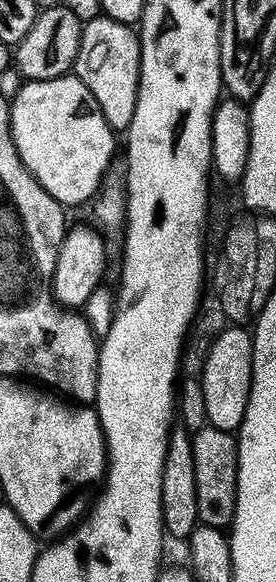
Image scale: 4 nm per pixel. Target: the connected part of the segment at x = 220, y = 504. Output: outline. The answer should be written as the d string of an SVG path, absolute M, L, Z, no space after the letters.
M203 426L191 433L194 454L194 490L198 494L200 524L224 530L236 513L238 498L238 440L233 433Z

